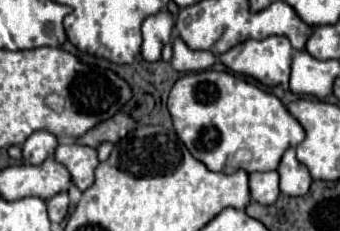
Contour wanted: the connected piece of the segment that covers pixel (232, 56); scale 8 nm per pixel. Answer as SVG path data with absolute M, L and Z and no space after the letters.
M276 35L262 41L248 39L220 55L220 61L228 69L250 75L264 85L280 85L290 77L292 47L286 37Z

